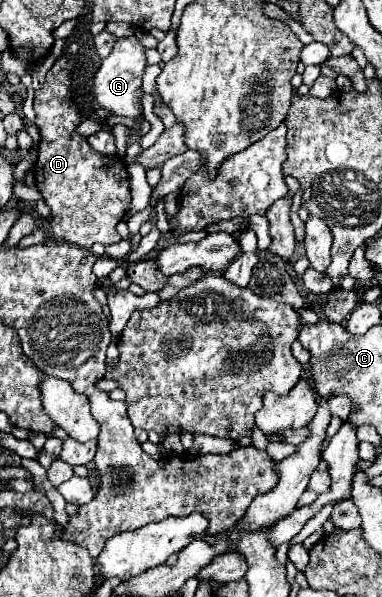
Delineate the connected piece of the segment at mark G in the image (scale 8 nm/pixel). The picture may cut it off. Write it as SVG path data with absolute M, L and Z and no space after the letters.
M124 37L118 39L112 53L102 61L96 77L94 77L94 95L96 95L96 103L116 115L124 115L124 117L142 117L142 103L140 97L144 95L142 91L142 73L144 67L148 65L146 55L144 55L144 47L140 45L140 41L136 37Z

